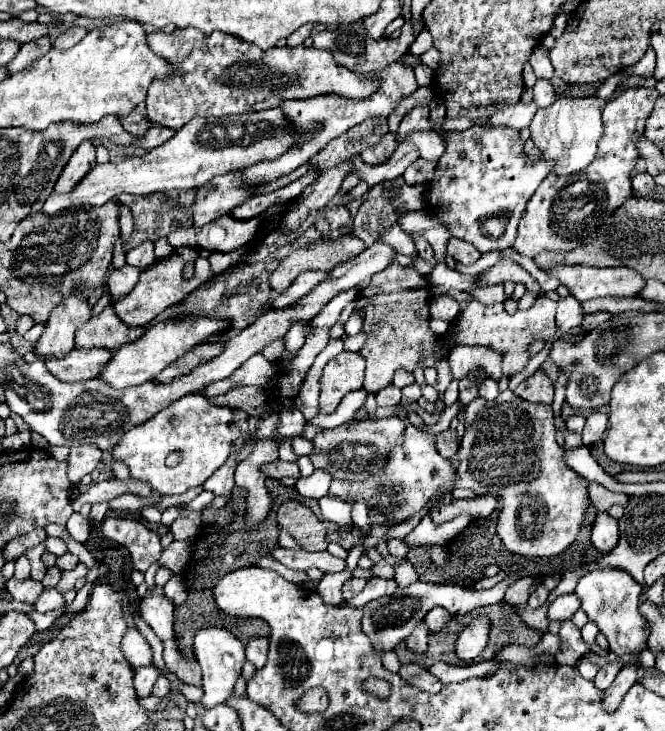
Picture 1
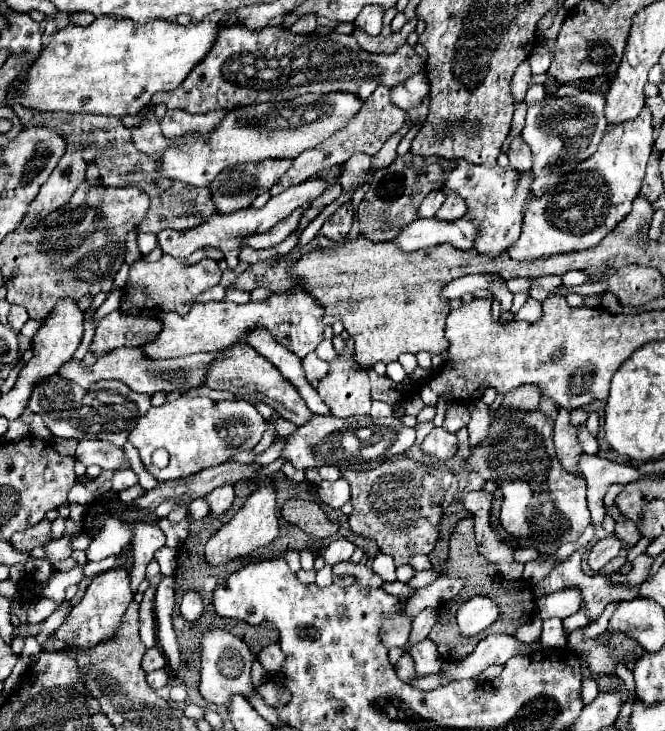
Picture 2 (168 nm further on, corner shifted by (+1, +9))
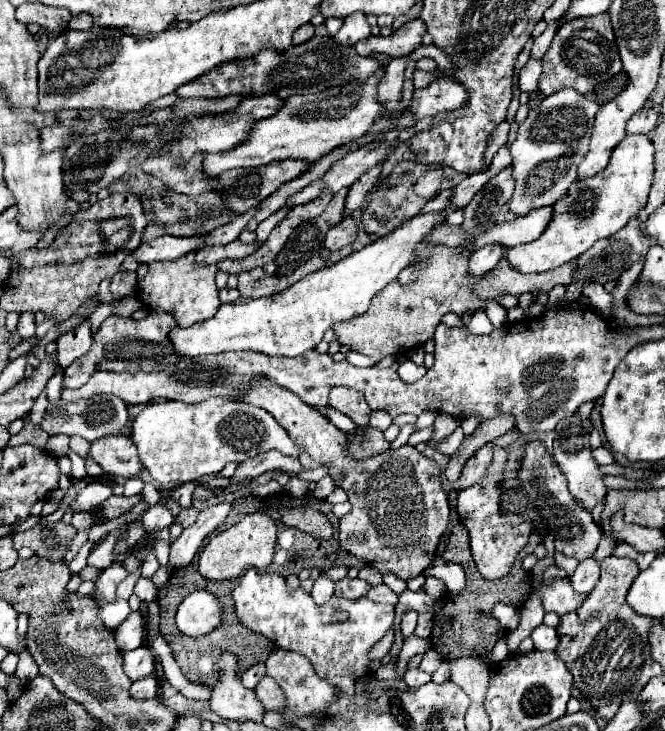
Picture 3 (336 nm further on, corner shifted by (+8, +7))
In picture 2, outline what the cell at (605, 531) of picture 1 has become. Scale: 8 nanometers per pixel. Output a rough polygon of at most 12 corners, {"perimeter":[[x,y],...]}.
{"perimeter":[[617,536],[599,540],[589,554],[589,568],[601,570],[619,556]]}

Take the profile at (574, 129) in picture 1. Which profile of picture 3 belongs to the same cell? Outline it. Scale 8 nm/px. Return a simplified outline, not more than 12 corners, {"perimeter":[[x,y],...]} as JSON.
{"perimeter":[[566,88],[510,144],[514,216],[566,196],[598,108]]}

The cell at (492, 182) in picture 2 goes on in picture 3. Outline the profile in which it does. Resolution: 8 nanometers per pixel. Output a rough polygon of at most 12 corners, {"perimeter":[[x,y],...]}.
{"perimeter":[[502,246],[476,250],[468,260],[474,276],[484,276],[502,258]]}

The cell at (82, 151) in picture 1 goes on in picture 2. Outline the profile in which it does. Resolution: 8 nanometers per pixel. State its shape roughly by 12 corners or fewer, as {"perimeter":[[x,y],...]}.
{"perimeter":[[69,142],[23,218],[35,226],[85,182],[83,146]]}

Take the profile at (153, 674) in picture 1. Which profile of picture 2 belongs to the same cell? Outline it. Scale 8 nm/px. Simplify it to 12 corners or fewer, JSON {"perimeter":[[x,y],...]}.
{"perimeter":[[157,646],[143,654],[145,672],[161,670],[167,660]]}

